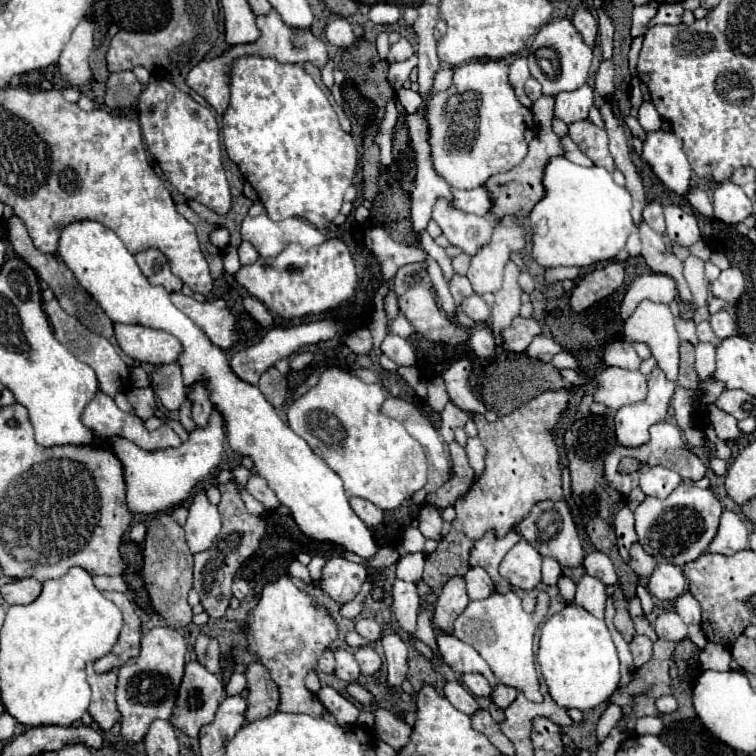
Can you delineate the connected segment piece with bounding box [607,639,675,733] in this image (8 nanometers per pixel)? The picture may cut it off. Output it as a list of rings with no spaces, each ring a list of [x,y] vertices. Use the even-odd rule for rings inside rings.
[[[657,639],[653,643],[653,655],[651,659],[633,671],[631,675],[631,681],[625,685],[625,687],[619,687],[607,703],[615,703],[621,707],[621,713],[623,717],[617,721],[617,727],[625,729],[627,733],[635,733],[635,719],[639,717],[645,717],[645,715],[657,715],[657,707],[655,707],[655,701],[657,697],[663,697],[663,695],[671,695],[673,689],[671,689],[671,675],[669,675],[669,663],[671,663],[671,655],[675,651],[675,643],[673,641],[665,641],[665,639]],[[627,697],[631,697],[631,713],[627,717]]]

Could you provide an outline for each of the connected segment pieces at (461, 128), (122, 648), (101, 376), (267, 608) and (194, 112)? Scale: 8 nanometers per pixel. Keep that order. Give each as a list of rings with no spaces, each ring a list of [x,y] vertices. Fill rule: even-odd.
[[[469,61],[465,65],[455,67],[453,73],[453,85],[447,91],[441,91],[433,95],[429,101],[421,101],[417,91],[411,89],[397,89],[397,101],[403,105],[403,109],[413,115],[417,111],[425,111],[425,121],[429,127],[429,147],[431,147],[431,161],[433,169],[437,175],[441,175],[451,187],[455,189],[475,189],[481,187],[491,175],[495,173],[505,173],[521,159],[527,155],[527,143],[529,139],[535,137],[535,123],[533,115],[527,107],[523,107],[515,93],[513,87],[507,81],[507,71],[509,65],[501,61]]]
[[[103,591],[103,595],[107,599],[111,599],[121,609],[121,613],[123,613],[123,629],[121,629],[119,639],[113,645],[113,649],[93,663],[93,669],[97,673],[119,669],[123,663],[137,657],[139,655],[139,641],[141,641],[141,621],[135,615],[129,599],[123,593],[117,593],[117,591]]]
[[[57,299],[45,303],[43,311],[45,311],[45,315],[47,315],[47,319],[49,319],[51,327],[53,327],[53,333],[57,337],[57,341],[63,343],[79,361],[83,361],[83,363],[87,363],[87,365],[91,365],[95,369],[97,379],[99,379],[99,387],[101,387],[103,393],[107,393],[109,397],[115,397],[117,393],[129,389],[129,369],[123,363],[123,359],[117,355],[117,351],[113,349],[113,345],[105,337],[99,337],[99,335],[93,335],[91,331],[87,331],[75,317],[67,315],[59,307]]]
[[[283,575],[263,587],[257,607],[247,613],[245,621],[249,653],[259,657],[279,687],[279,711],[307,713],[313,717],[327,715],[323,703],[305,687],[305,675],[317,667],[317,659],[337,637],[337,623],[331,613],[325,607],[315,607],[313,597]]]
[[[154,76],[139,97],[139,123],[147,149],[163,169],[165,177],[177,187],[181,195],[191,199],[191,195],[201,197],[203,193],[203,199],[207,199],[207,203],[215,201],[213,209],[215,213],[231,209],[231,191],[221,163],[219,127],[207,107],[201,107],[197,101],[191,99],[191,95],[179,91],[171,81],[167,79],[163,81],[163,77]],[[191,153],[193,153],[193,163],[191,163]],[[193,175],[197,175],[197,183],[201,183],[201,189],[191,187]]]

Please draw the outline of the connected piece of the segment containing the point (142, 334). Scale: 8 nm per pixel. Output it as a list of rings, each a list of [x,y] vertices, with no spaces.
[[[115,323],[115,337],[125,355],[149,365],[175,363],[181,353],[181,343],[175,343],[173,335],[143,325]]]

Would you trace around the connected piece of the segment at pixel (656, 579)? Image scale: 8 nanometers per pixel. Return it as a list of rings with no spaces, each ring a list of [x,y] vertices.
[[[659,563],[653,571],[653,575],[649,577],[647,589],[653,597],[657,597],[661,601],[671,601],[685,593],[687,579],[685,579],[681,567],[671,565],[671,563]]]

